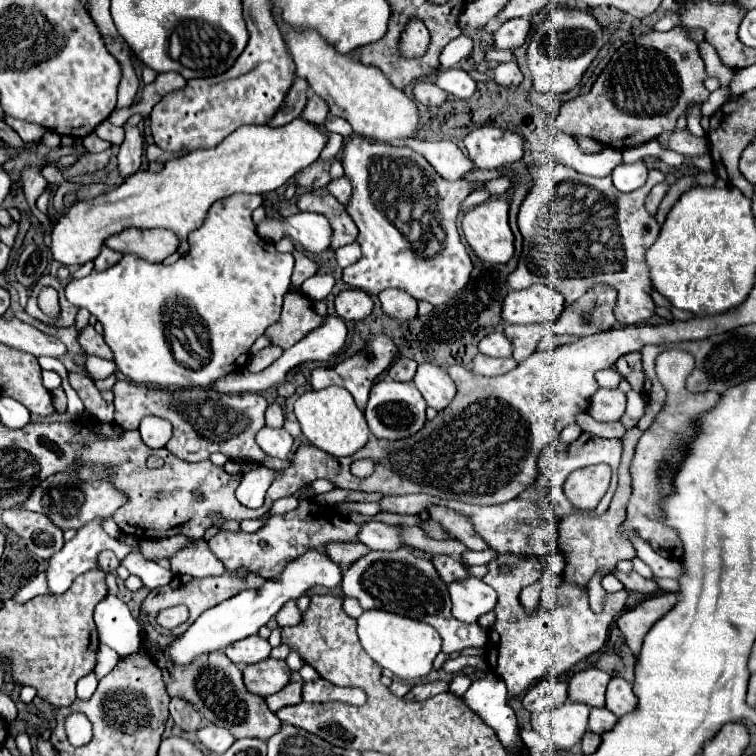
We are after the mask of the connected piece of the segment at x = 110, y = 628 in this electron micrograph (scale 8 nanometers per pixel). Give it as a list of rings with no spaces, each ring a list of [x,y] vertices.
[[[108,594],[94,610],[94,622],[100,642],[118,652],[118,656],[134,654],[142,642],[142,626],[130,614],[126,602]]]

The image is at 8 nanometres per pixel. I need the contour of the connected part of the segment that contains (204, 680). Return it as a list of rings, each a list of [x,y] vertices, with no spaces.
[[[224,652],[202,654],[190,666],[174,666],[174,664],[166,664],[164,660],[160,660],[158,666],[164,674],[164,682],[172,698],[178,696],[190,702],[194,708],[200,710],[204,718],[230,730],[234,738],[250,736],[250,738],[268,740],[270,736],[274,736],[274,732],[278,732],[278,728],[282,728],[282,720],[278,720],[276,714],[270,712],[264,698],[246,690],[242,672],[236,668],[234,662],[230,662],[224,656]]]

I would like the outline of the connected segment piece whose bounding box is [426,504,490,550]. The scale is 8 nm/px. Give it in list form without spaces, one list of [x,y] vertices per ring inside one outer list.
[[[432,504],[430,508],[426,508],[426,514],[428,518],[436,520],[448,536],[468,546],[468,550],[490,550],[490,546],[482,540],[482,536],[478,536],[478,532],[474,532],[474,526],[460,512]]]

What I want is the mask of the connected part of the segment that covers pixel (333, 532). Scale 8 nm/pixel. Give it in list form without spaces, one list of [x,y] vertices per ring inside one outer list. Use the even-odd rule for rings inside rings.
[[[304,486],[296,510],[292,510],[288,514],[282,514],[282,516],[268,518],[266,524],[258,532],[252,532],[252,534],[246,534],[242,530],[240,532],[220,530],[214,538],[208,540],[208,548],[214,552],[214,556],[218,560],[224,562],[224,566],[228,570],[244,566],[250,572],[254,572],[258,576],[264,576],[266,580],[268,578],[276,578],[278,574],[282,574],[282,568],[286,568],[286,564],[290,560],[296,560],[298,556],[306,554],[308,548],[312,548],[316,552],[326,552],[326,544],[328,542],[358,540],[360,524],[344,518],[342,514],[338,514],[330,506],[328,506],[328,510],[324,510],[324,514],[320,510],[322,510],[322,506],[316,504],[312,488]],[[260,542],[266,542],[268,546],[262,548]]]

